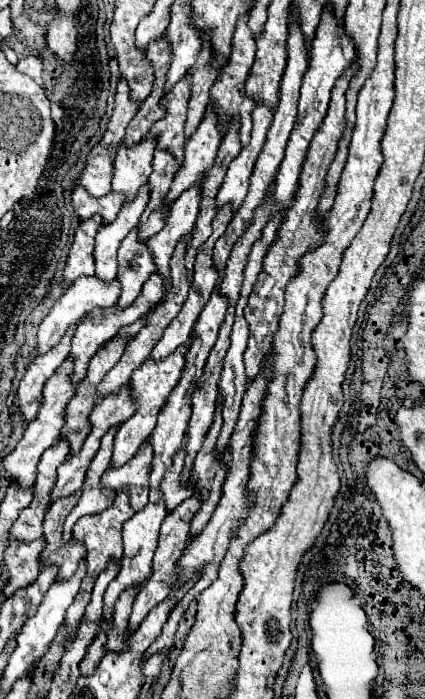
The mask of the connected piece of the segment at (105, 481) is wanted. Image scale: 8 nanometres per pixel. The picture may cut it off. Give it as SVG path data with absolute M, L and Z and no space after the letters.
M139 449L133 459L129 459L119 469L109 469L101 477L101 489L113 489L115 493L127 491L129 503L135 511L145 507L149 495L149 449Z

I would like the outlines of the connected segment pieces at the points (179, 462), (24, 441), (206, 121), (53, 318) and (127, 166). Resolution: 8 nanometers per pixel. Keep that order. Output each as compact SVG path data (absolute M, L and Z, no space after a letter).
M181 449L181 453L177 453L177 457L173 461L173 469L169 469L169 473L165 473L165 481L161 483L161 493L163 493L163 501L167 505L167 511L173 511L183 499L193 495L193 489L189 483L181 485L183 459L185 459L185 451Z
M65 359L61 369L57 369L57 373L47 379L47 383L43 385L43 401L41 401L37 417L27 425L17 447L1 459L1 467L7 471L9 481L17 483L21 489L31 489L31 485L35 481L35 467L37 467L41 453L57 443L57 437L59 437L59 431L63 425L65 401L69 401L69 397L73 397L73 389L75 389L75 385L69 385L69 379L67 379L69 369L73 369L73 363L71 363L71 359Z
M207 107L201 125L193 133L193 139L185 143L185 161L165 197L165 207L169 207L191 185L199 185L203 181L205 171L209 171L209 165L213 163L213 157L217 153L217 145L221 145L221 137L223 135L217 129L215 113L211 111L211 107Z
M79 277L73 285L67 287L67 291L63 293L63 297L51 307L49 315L41 321L39 325L39 331L37 331L37 347L35 351L27 357L25 363L31 363L37 355L43 355L45 351L49 351L49 347L57 345L57 341L61 341L61 337L65 335L65 331L75 323L79 321L85 313L93 311L93 309L107 309L107 307L113 307L117 303L117 281L111 281L109 285L105 285L103 281L99 281L97 277Z
M141 141L131 149L119 147L117 157L113 161L113 191L125 195L125 201L133 201L137 191L147 183L151 173L151 159L153 159L155 143Z

